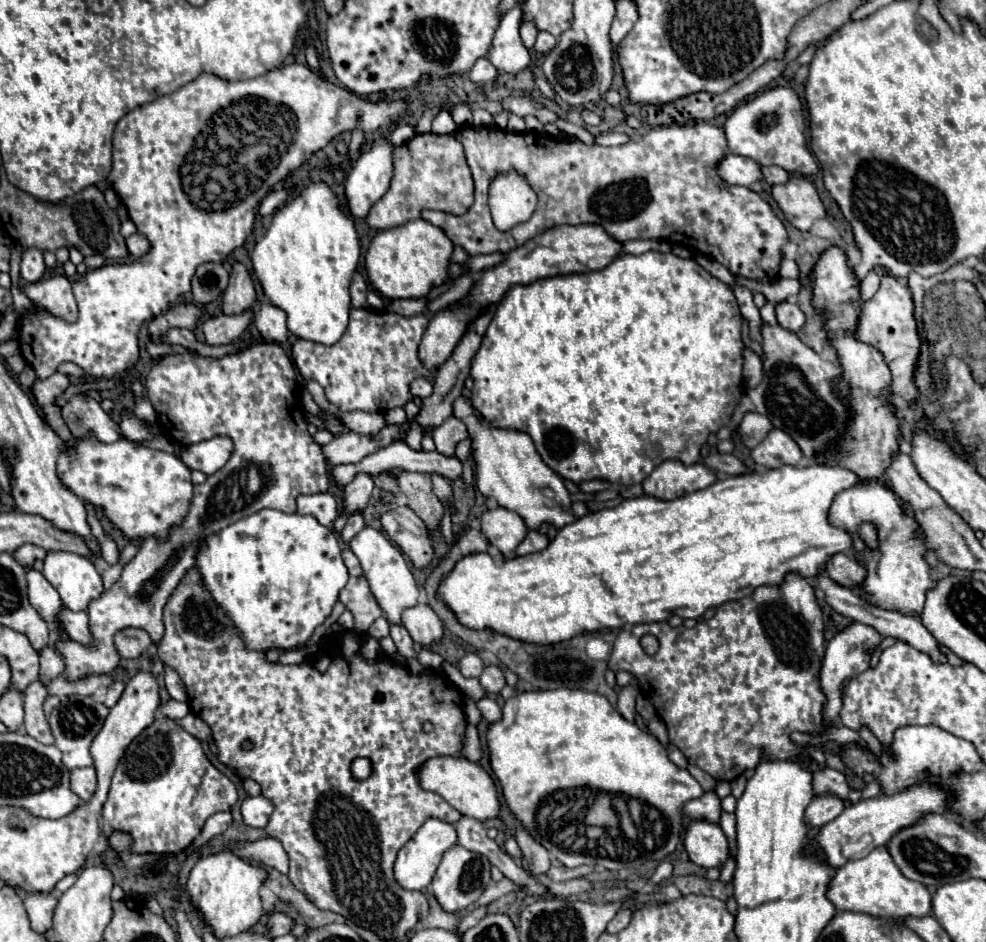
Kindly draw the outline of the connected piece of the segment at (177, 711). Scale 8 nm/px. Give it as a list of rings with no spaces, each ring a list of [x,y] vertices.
[[[168,700],[168,702],[160,704],[158,712],[160,712],[160,714],[164,714],[164,716],[168,716],[168,718],[172,718],[172,720],[180,720],[180,718],[184,718],[184,716],[190,712],[190,706],[188,706],[186,702]]]

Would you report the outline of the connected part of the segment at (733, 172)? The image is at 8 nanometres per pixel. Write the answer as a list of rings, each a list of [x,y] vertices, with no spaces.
[[[724,154],[724,158],[716,164],[716,172],[724,182],[738,186],[750,186],[752,182],[758,182],[762,178],[760,166],[752,158],[736,154]]]

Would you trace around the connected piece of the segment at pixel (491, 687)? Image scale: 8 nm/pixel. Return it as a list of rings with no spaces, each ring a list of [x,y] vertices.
[[[486,666],[484,672],[482,672],[482,676],[480,676],[480,684],[484,686],[486,692],[498,694],[506,686],[504,672],[498,666]]]

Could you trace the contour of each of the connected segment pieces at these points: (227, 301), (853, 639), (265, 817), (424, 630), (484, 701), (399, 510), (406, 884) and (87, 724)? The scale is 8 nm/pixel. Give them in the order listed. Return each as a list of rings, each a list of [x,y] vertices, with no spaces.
[[[234,262],[230,272],[230,282],[224,292],[224,312],[236,314],[246,308],[252,308],[254,304],[256,304],[256,292],[252,276],[242,262]]]
[[[852,624],[850,628],[846,628],[844,632],[836,634],[828,646],[826,646],[826,658],[822,664],[822,672],[820,672],[820,686],[822,692],[826,696],[826,704],[824,704],[824,726],[836,722],[838,714],[840,714],[840,692],[844,692],[844,680],[858,676],[860,672],[868,670],[868,662],[870,662],[870,650],[874,650],[878,644],[882,642],[882,636],[866,626],[866,624]]]
[[[248,796],[242,802],[242,818],[244,824],[248,824],[250,828],[266,828],[270,816],[272,816],[272,804],[270,800],[266,800],[264,796]]]
[[[416,604],[402,612],[402,624],[410,632],[412,640],[430,648],[434,644],[440,644],[444,636],[444,626],[436,612],[426,604]]]
[[[484,696],[484,698],[480,698],[480,700],[476,702],[476,706],[478,706],[478,710],[482,712],[482,716],[484,716],[488,722],[500,720],[500,706],[498,706],[498,702],[496,702],[494,698]]]
[[[396,506],[380,516],[382,528],[388,538],[414,562],[418,568],[426,568],[434,556],[432,542],[428,538],[426,524],[408,506]]]
[[[428,818],[420,828],[418,832],[412,836],[412,840],[408,840],[404,844],[404,848],[400,848],[398,856],[396,856],[396,862],[394,862],[394,878],[396,882],[404,888],[404,890],[424,890],[434,872],[436,872],[436,866],[442,858],[442,854],[456,844],[456,830],[452,824],[444,822],[444,820],[436,820],[436,818]]]
[[[68,696],[66,702],[80,702],[80,704],[60,704],[50,712],[48,724],[54,734],[54,746],[62,752],[62,762],[68,770],[92,766],[90,742],[100,732],[104,720],[108,716],[108,708],[102,702],[96,702],[92,696]]]

